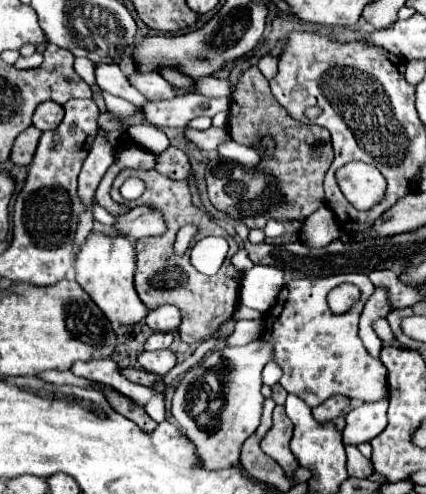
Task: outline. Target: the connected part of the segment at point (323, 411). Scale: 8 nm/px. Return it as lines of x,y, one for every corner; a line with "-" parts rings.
330,398
326,402
322,402
320,406
312,409
312,414
316,420
320,422
328,422
328,420
334,420
336,416
340,416
344,410
348,408
348,398

